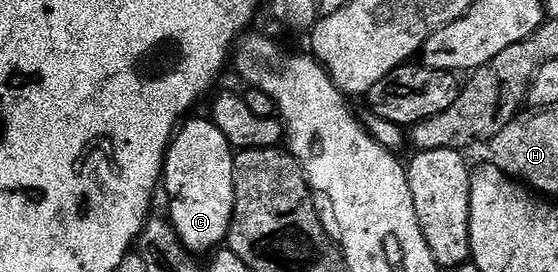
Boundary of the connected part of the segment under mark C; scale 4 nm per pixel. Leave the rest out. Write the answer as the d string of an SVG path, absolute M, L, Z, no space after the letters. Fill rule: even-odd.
M188 118L181 123L177 133L172 137L168 153L164 159L163 191L168 191L167 215L172 221L178 238L193 254L211 253L219 249L228 239L228 227L232 224L234 210L234 149L231 142L218 130L211 119L192 120Z

